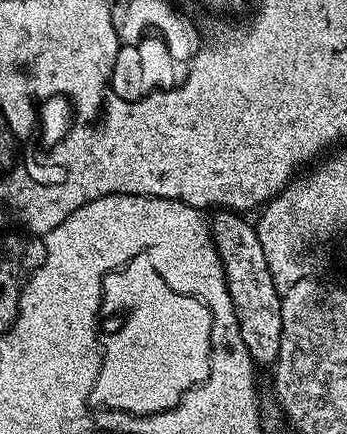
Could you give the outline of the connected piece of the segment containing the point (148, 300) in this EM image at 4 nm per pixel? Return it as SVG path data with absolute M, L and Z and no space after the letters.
M134 258L125 267L111 273L106 290L102 293L101 306L110 316L116 330L106 340L104 366L92 379L92 399L95 404L115 411L129 411L134 415L154 415L157 411L174 407L186 392L204 381L206 344L212 329L206 304L196 297L170 289L164 277L152 269L150 259Z

